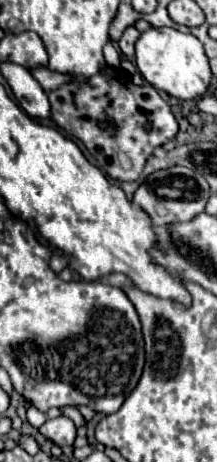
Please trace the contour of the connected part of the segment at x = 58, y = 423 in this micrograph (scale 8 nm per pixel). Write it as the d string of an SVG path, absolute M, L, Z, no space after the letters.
M65 416L47 420L47 422L39 428L39 432L41 432L47 440L51 440L51 442L55 442L55 444L59 444L59 446L73 446L73 442L75 442L75 438L77 438L77 428L75 428L73 420L65 418Z

